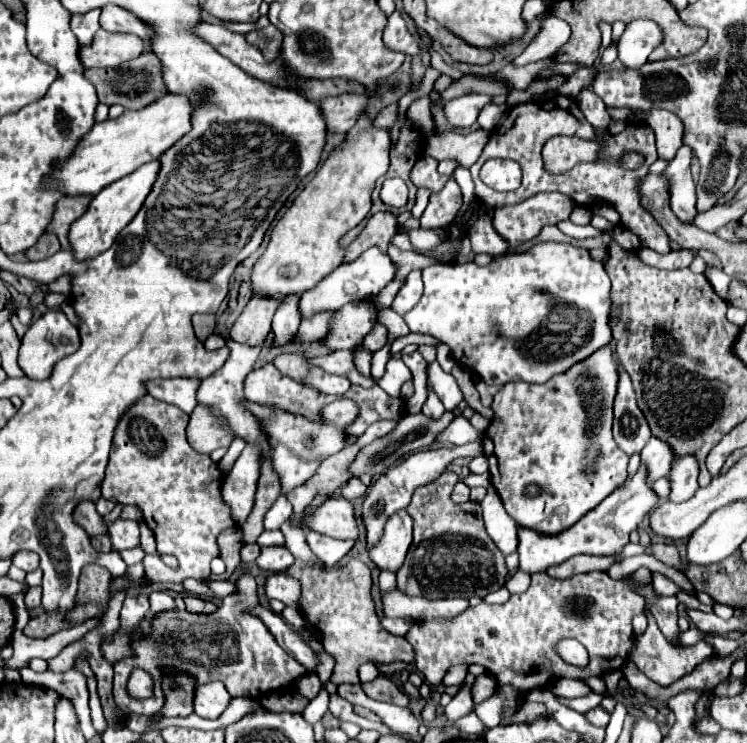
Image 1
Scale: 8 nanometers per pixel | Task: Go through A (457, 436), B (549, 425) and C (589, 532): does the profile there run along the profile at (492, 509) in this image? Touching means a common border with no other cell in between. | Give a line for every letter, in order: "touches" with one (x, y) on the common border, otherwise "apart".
A: apart
B: touches (502, 504)
C: touches (517, 537)

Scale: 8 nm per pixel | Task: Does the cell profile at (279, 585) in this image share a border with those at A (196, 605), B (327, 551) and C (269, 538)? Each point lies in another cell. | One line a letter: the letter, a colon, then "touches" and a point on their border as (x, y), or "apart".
A: apart
B: apart
C: apart

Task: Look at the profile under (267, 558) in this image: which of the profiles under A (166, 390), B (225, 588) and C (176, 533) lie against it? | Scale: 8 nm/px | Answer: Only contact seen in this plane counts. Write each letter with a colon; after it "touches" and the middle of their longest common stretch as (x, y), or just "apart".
A: apart
B: apart
C: apart

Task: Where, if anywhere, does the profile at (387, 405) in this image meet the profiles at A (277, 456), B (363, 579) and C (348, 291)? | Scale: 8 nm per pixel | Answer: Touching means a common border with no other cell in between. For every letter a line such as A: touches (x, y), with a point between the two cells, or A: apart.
A: touches (355, 419)
B: apart
C: apart

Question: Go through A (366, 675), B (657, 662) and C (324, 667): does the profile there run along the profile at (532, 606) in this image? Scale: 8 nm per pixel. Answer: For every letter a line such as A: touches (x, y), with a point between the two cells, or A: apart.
A: apart
B: touches (631, 647)
C: apart

